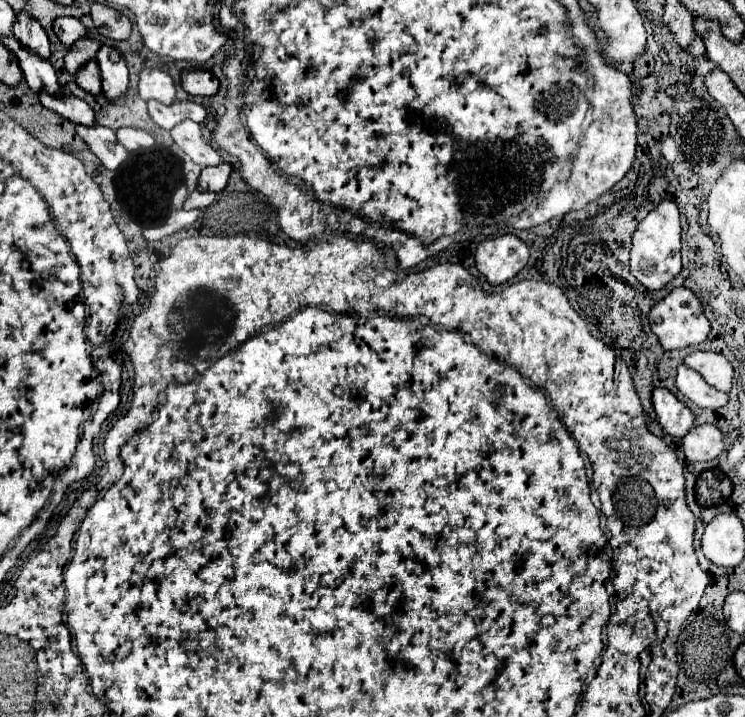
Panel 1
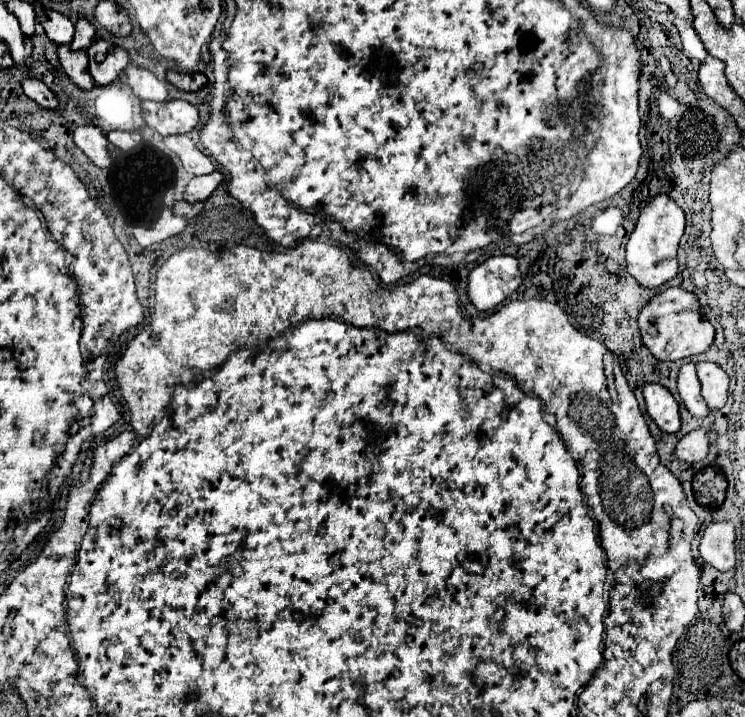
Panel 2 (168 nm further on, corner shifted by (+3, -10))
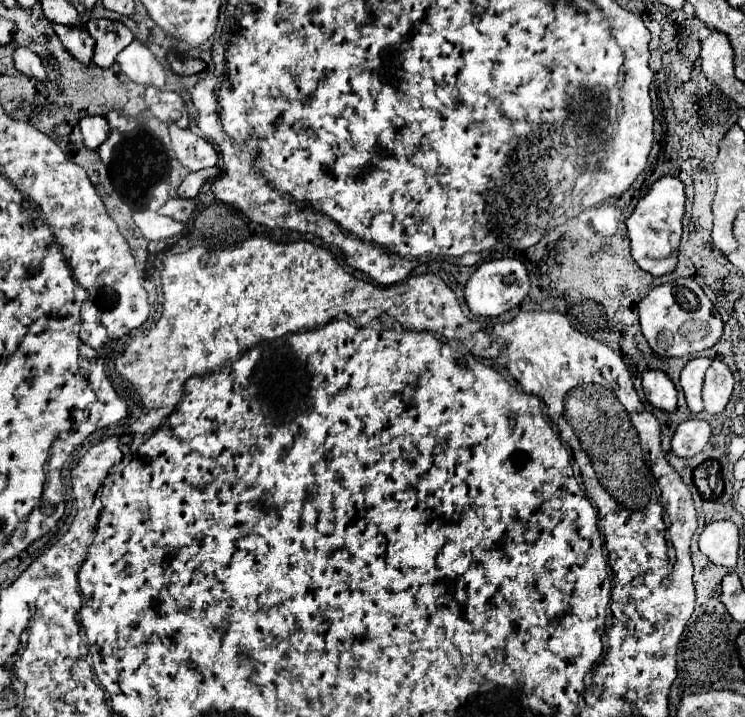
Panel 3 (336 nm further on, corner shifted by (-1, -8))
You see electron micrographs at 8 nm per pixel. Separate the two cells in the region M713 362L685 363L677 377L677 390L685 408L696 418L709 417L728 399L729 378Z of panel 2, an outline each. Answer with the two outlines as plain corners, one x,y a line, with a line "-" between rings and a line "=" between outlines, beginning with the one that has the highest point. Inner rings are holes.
693,362
685,363
680,368
677,377
677,390
685,408
696,418
709,417
712,413
711,408
705,403
701,396
701,386
699,377
696,374
696,364
=
699,362
696,364
696,374
699,377
701,396
712,411
723,408
728,399
729,378
718,364

